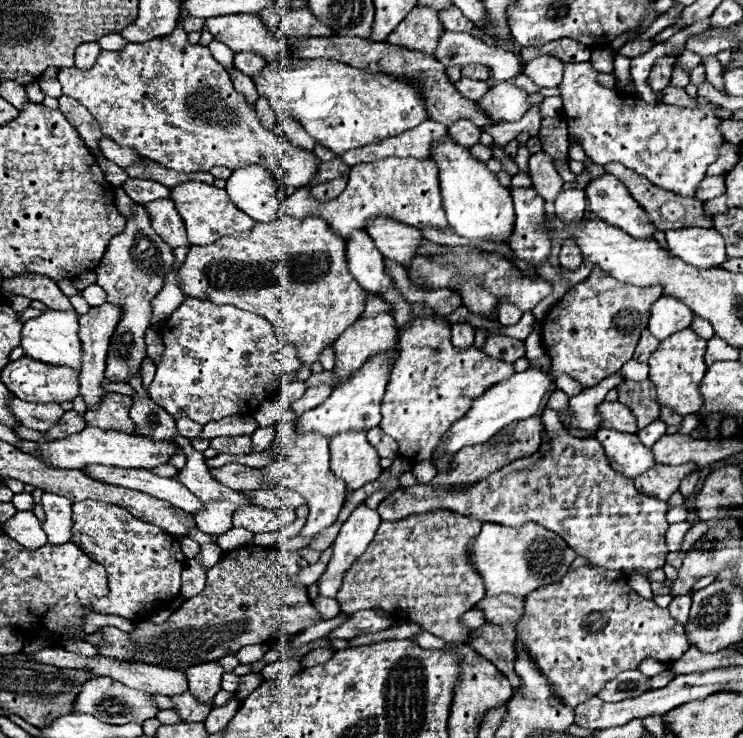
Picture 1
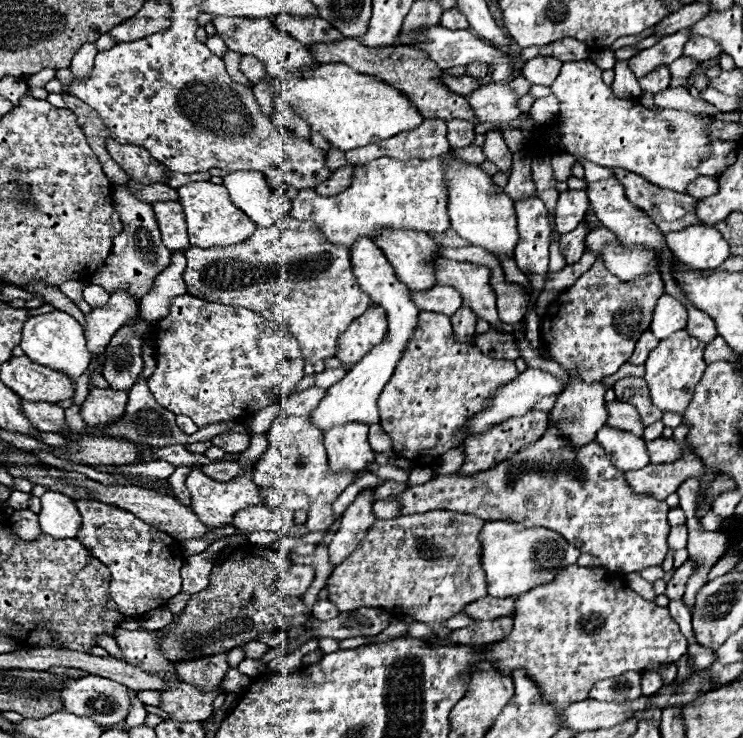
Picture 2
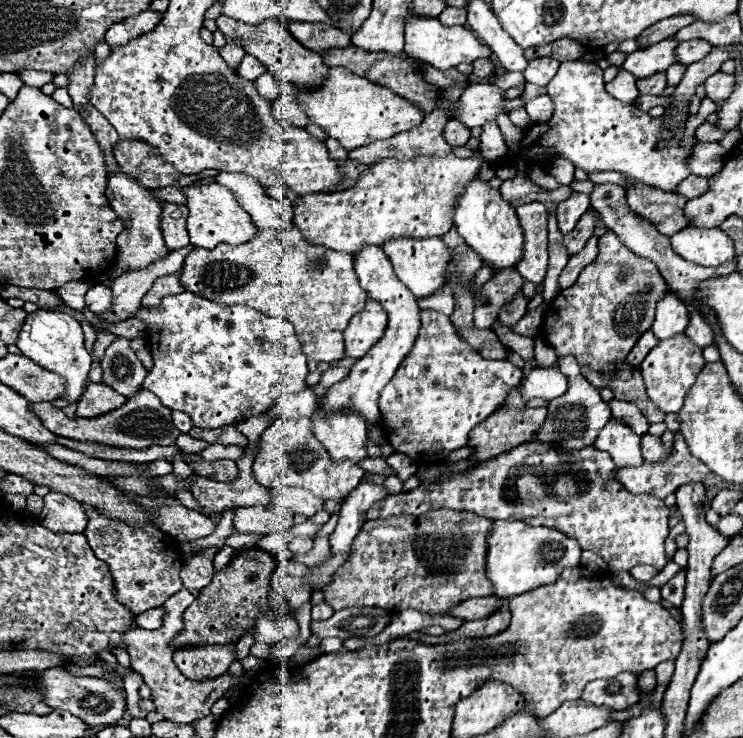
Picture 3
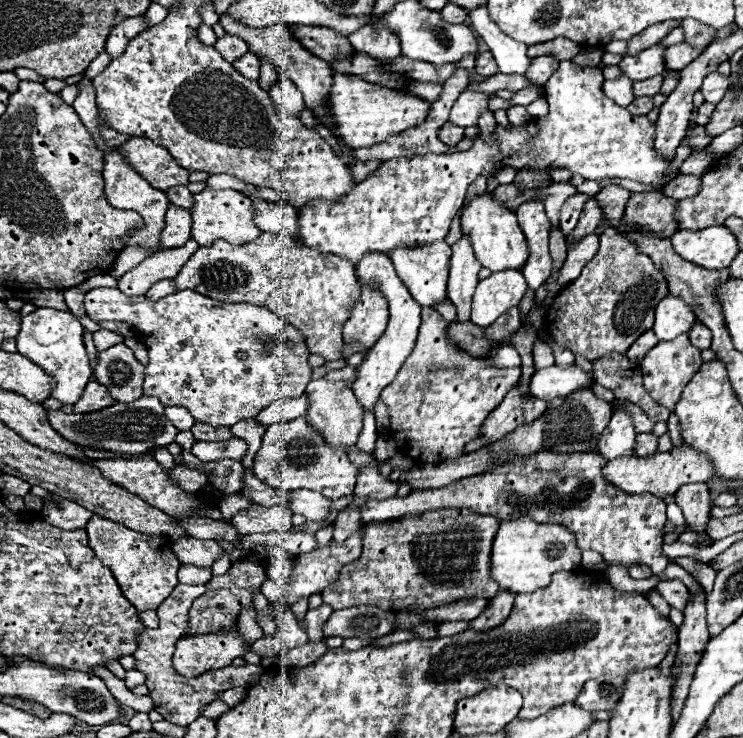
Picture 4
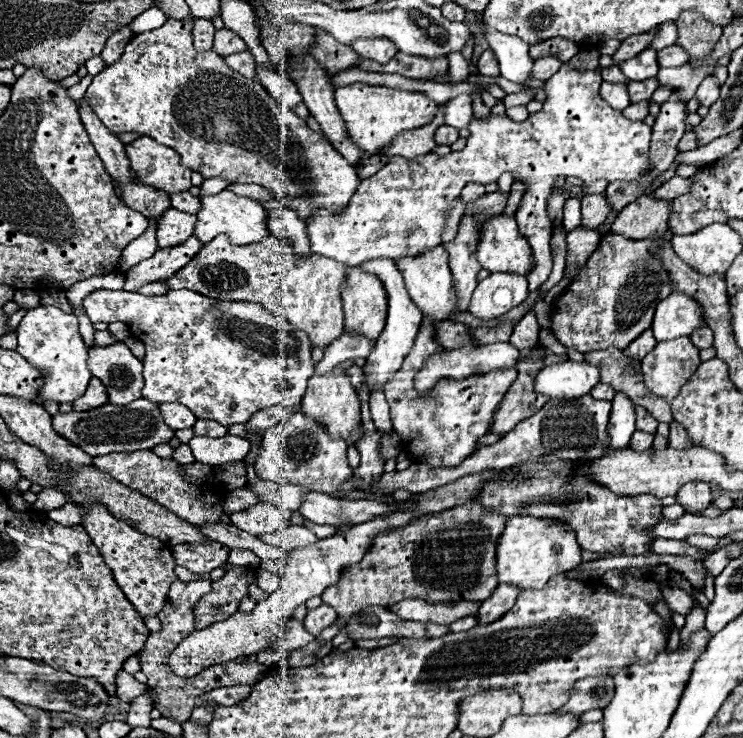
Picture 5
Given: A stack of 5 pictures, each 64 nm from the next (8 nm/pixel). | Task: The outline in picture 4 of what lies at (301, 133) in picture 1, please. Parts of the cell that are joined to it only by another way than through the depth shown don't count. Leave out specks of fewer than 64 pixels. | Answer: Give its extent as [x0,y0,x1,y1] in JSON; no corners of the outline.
[270,78,306,118]

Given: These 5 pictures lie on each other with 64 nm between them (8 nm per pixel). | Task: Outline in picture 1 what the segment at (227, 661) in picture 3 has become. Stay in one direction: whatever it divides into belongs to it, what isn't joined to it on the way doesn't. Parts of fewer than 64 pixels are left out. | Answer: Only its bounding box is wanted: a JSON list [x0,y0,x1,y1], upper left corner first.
[186,662,224,708]

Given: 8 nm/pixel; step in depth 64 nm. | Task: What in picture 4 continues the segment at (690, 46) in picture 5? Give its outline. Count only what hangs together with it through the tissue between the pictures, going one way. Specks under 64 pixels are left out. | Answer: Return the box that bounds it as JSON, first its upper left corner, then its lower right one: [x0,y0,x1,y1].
[682,18,716,50]

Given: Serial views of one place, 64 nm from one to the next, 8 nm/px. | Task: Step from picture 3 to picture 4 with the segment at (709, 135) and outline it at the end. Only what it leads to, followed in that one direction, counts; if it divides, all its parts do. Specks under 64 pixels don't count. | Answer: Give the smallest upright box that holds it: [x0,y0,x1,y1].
[686,126,712,148]

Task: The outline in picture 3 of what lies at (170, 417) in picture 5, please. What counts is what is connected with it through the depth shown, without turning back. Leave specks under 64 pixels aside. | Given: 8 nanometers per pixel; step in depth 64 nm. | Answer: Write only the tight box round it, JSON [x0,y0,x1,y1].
[172,412,194,434]

